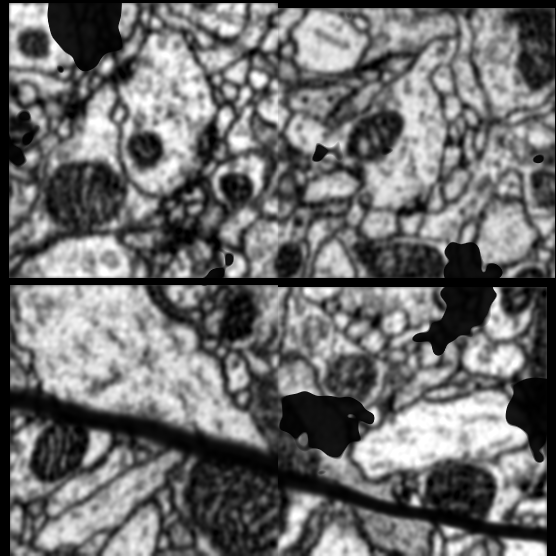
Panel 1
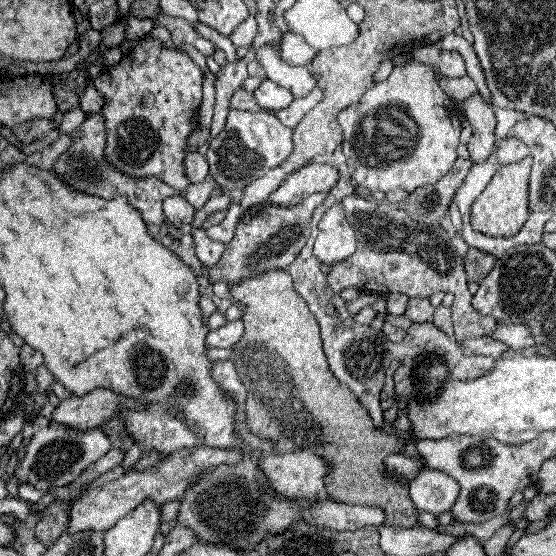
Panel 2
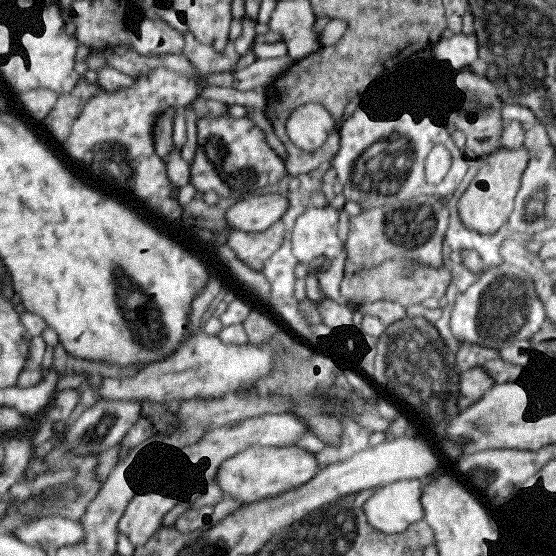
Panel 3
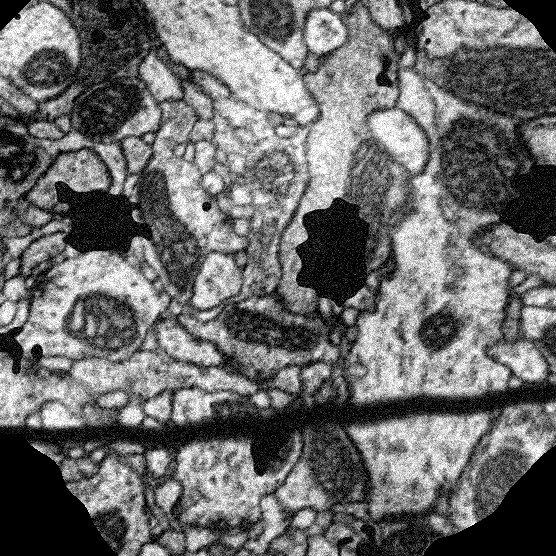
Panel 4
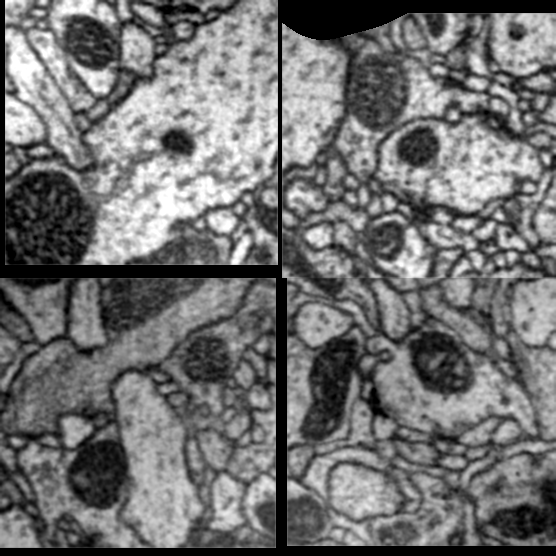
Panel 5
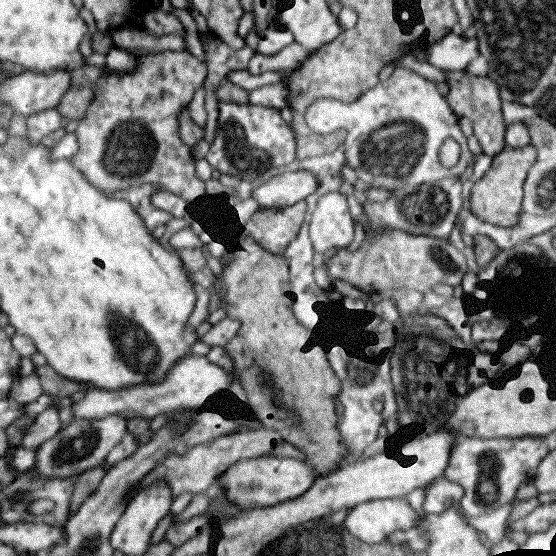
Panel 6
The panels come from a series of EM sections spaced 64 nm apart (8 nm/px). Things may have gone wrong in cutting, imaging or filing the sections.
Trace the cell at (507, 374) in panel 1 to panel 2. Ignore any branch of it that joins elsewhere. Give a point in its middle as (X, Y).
(517, 337)

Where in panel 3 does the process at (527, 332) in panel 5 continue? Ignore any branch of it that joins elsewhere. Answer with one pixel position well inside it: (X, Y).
(293, 19)

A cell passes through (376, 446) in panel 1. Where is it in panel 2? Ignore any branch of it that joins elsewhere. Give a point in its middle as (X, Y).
(518, 399)

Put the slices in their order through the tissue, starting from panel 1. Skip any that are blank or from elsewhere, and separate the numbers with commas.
1, 5, 4, 2, 6, 3

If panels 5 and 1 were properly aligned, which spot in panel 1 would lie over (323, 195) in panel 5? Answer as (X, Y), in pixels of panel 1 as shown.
(190, 251)

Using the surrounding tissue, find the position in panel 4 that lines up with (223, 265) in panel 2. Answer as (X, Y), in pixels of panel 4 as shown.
(311, 356)

